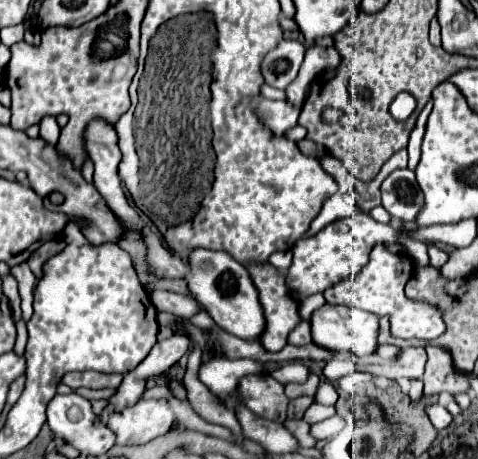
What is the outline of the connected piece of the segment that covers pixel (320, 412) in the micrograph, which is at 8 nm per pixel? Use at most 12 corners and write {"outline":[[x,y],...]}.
{"outline":[[312,403],[304,421],[312,425],[332,417],[334,407]]}

